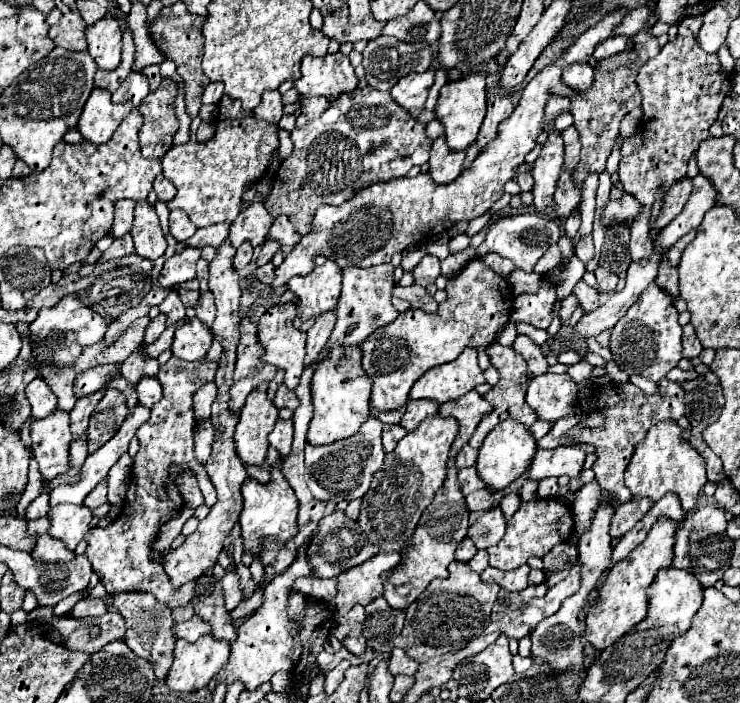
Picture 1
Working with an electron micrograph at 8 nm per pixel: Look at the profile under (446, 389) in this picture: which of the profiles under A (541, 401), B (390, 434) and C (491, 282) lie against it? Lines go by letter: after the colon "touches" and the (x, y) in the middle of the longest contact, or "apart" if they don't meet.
A: apart
B: apart
C: touches (436, 366)

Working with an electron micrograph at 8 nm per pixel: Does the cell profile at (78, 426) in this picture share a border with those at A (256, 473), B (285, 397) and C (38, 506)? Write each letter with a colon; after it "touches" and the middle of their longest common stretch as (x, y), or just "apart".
A: apart
B: apart
C: apart

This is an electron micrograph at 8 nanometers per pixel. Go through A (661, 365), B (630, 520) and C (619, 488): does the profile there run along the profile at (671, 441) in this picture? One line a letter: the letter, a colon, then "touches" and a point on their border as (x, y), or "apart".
A: apart
B: touches (642, 499)
C: touches (634, 452)

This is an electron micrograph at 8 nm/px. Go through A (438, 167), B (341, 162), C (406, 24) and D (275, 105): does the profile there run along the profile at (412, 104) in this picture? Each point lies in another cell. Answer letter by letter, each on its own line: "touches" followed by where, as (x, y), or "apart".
A: apart
B: touches (401, 106)
C: apart
D: apart

